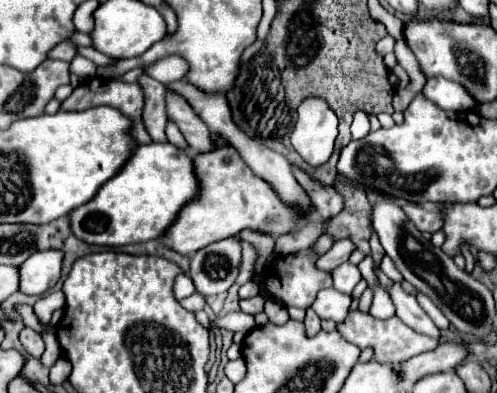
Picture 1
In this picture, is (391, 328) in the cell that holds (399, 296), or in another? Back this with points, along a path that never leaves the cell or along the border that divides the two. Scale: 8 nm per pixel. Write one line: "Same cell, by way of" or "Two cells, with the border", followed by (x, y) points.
Two cells, with the border (396, 316), (400, 317), (401, 321), (406, 323), (412, 330), (430, 335), (439, 340)

